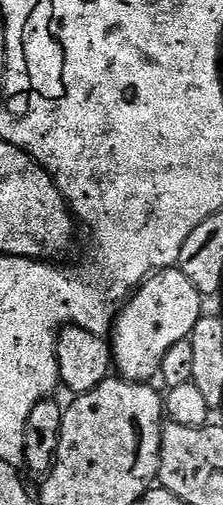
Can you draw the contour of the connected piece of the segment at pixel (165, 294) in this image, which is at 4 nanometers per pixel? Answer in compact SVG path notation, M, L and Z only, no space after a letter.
M171 268L150 275L136 293L119 309L112 331L114 370L127 382L145 382L159 377L158 369L172 344L189 338L192 328L204 317L203 295L184 276L181 270Z

